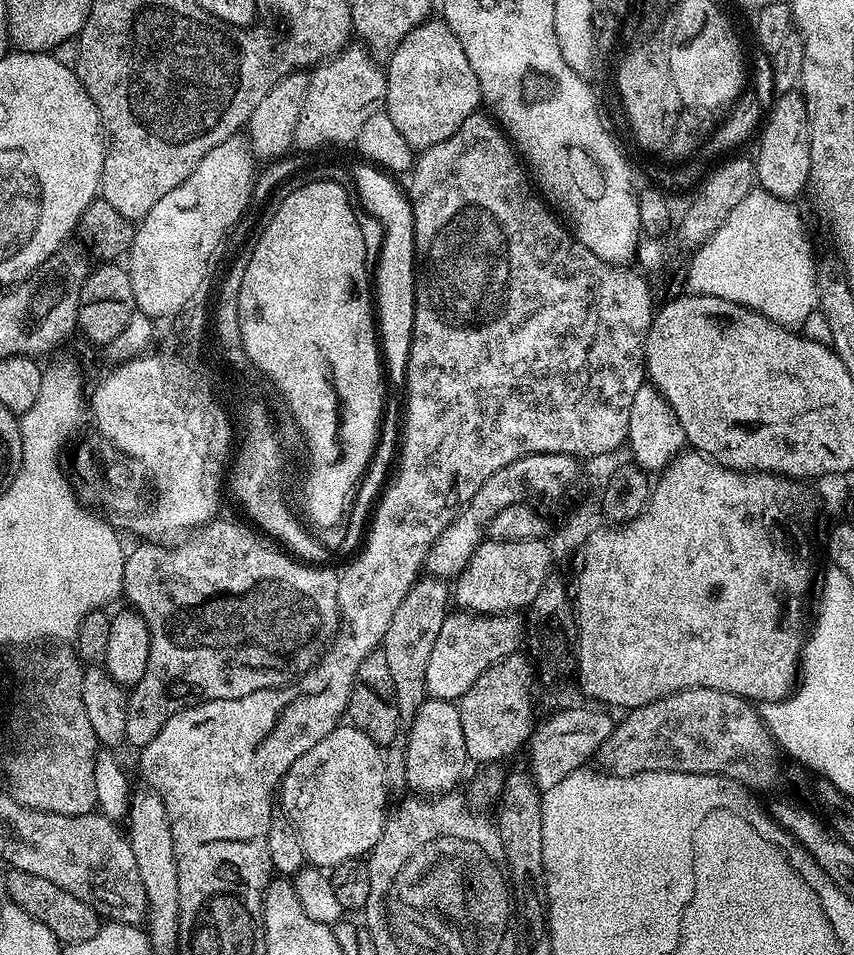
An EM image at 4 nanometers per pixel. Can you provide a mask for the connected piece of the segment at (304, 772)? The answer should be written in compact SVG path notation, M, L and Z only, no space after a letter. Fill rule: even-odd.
M344 722L326 734L318 746L310 746L310 750L306 750L306 754L302 754L302 758L298 758L298 762L294 762L294 766L290 766L284 775L278 789L278 800L284 803L287 823L291 824L298 838L302 838L304 859L309 865L331 870L347 860L367 857L378 842L390 808L386 756L380 752L383 752L381 745L375 744L360 728Z

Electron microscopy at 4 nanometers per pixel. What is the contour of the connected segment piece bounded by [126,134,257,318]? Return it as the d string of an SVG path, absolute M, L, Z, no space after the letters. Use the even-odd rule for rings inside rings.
M243 135L226 138L226 142L218 142L218 146L214 146L214 150L210 150L210 154L206 154L206 158L198 162L194 174L190 174L190 178L182 182L182 186L174 186L174 190L165 194L154 205L154 210L150 210L150 214L146 214L135 225L132 246L126 253L127 260L129 259L126 260L126 267L134 302L139 311L153 318L176 316L191 300L197 299L196 286L204 287L200 278L204 275L205 260L212 252L213 245L220 239L221 232L236 219L237 212L243 207L248 194L248 180L256 165L249 141Z

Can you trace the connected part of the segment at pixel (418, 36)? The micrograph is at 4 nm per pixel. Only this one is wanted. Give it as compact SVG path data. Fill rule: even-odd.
M429 18L410 30L387 60L386 111L413 150L423 150L442 142L442 138L450 138L481 107L480 83L466 58L466 50L443 19Z

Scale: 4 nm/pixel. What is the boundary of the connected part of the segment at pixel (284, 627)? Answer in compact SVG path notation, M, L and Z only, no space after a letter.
M217 518L204 525L195 533L193 544L182 544L178 548L163 548L160 542L140 542L136 549L127 553L124 561L124 590L123 595L133 609L139 612L150 630L150 662L146 662L146 674L142 674L142 682L130 689L128 698L128 713L126 714L126 741L133 744L136 750L146 747L166 726L166 722L175 712L193 704L206 700L229 700L230 698L246 698L246 694L261 692L267 688L283 688L299 681L305 674L320 663L325 652L336 639L342 623L338 602L339 575L331 572L328 566L313 566L301 563L287 551L273 546L271 543L259 540L261 537L247 523L235 524L232 520Z

